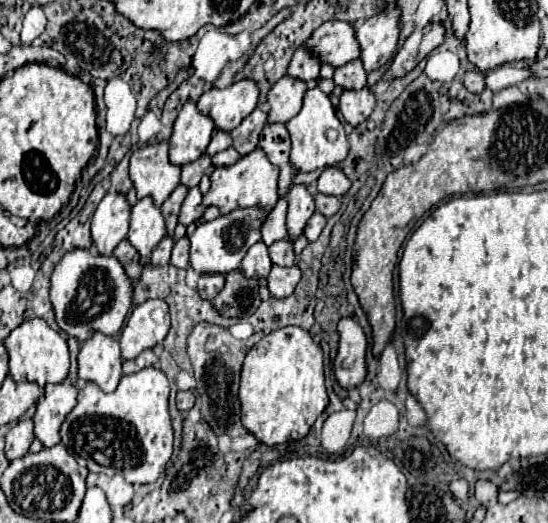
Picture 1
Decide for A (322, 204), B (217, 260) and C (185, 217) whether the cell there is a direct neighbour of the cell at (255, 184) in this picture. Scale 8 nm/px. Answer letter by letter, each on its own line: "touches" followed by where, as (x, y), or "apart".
A: apart
B: touches (245, 208)
C: touches (202, 201)

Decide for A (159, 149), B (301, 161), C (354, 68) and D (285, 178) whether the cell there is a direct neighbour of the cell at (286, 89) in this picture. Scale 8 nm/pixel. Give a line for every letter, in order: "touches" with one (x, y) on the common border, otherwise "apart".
A: apart
B: touches (300, 109)
C: apart
D: touches (276, 122)

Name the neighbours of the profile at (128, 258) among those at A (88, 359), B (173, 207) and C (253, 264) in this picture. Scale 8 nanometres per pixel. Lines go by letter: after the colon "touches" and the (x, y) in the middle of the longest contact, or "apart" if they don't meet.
A: apart
B: apart
C: apart

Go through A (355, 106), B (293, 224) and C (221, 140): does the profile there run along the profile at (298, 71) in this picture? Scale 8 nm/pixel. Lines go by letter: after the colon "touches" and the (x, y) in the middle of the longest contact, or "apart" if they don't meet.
A: apart
B: apart
C: apart

